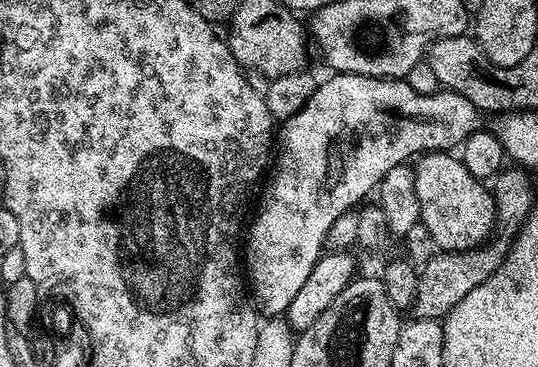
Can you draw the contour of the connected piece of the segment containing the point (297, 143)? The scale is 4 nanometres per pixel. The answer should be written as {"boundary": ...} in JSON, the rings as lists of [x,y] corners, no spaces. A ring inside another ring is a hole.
{"boundary":[[[335,74],[332,77],[332,80],[327,80],[324,84],[322,81],[316,87],[313,98],[309,98],[309,102],[305,102],[305,106],[297,114],[293,114],[289,119],[282,121],[283,133],[280,136],[278,133],[277,136],[277,159],[273,164],[275,177],[272,178],[271,185],[268,186],[267,193],[263,196],[263,205],[260,206],[259,213],[256,214],[255,221],[251,224],[251,229],[248,232],[246,229],[245,232],[245,276],[249,281],[249,292],[257,305],[258,311],[267,318],[282,317],[286,313],[289,302],[293,302],[293,297],[297,295],[297,290],[301,290],[301,286],[305,286],[305,278],[309,278],[309,270],[313,270],[313,266],[324,251],[327,234],[337,218],[341,218],[342,215],[352,211],[356,207],[354,204],[358,200],[365,199],[370,192],[372,195],[378,189],[379,181],[383,180],[385,174],[389,174],[389,170],[393,170],[398,164],[407,164],[412,158],[418,157],[424,152],[442,152],[454,149],[454,144],[455,147],[462,145],[469,134],[477,131],[478,124],[475,123],[481,119],[479,109],[475,108],[467,98],[461,98],[461,94],[456,92],[438,90],[433,94],[417,93],[410,88],[406,79],[379,79],[350,74]]]}

